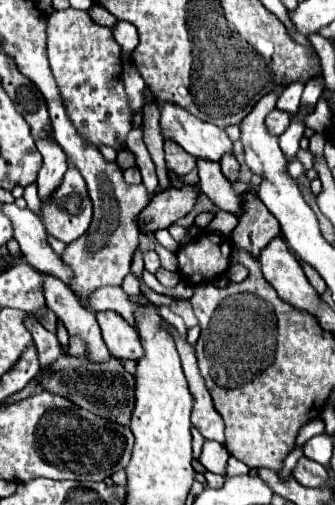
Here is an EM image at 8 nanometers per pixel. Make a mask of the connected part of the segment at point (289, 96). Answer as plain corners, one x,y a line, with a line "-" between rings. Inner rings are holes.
295,80
291,86
287,86
283,90
283,98
277,100
277,108
287,110
287,112
293,114
293,110
299,108
299,100
301,100
301,94
303,94
303,86
305,86
303,80

